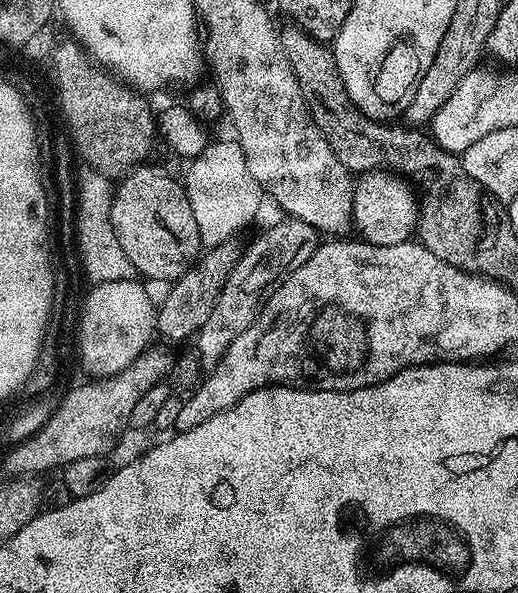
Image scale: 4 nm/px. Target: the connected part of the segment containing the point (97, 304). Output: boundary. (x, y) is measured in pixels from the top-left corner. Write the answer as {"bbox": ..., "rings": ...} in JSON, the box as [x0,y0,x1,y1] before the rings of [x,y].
{"bbox":[75,279,155,378],"rings":[[[137,279],[109,283],[103,291],[93,292],[93,298],[79,313],[81,330],[75,337],[75,345],[77,349],[85,345],[79,364],[90,373],[90,378],[119,375],[150,348],[149,340],[155,337],[155,301],[140,283]]]}

